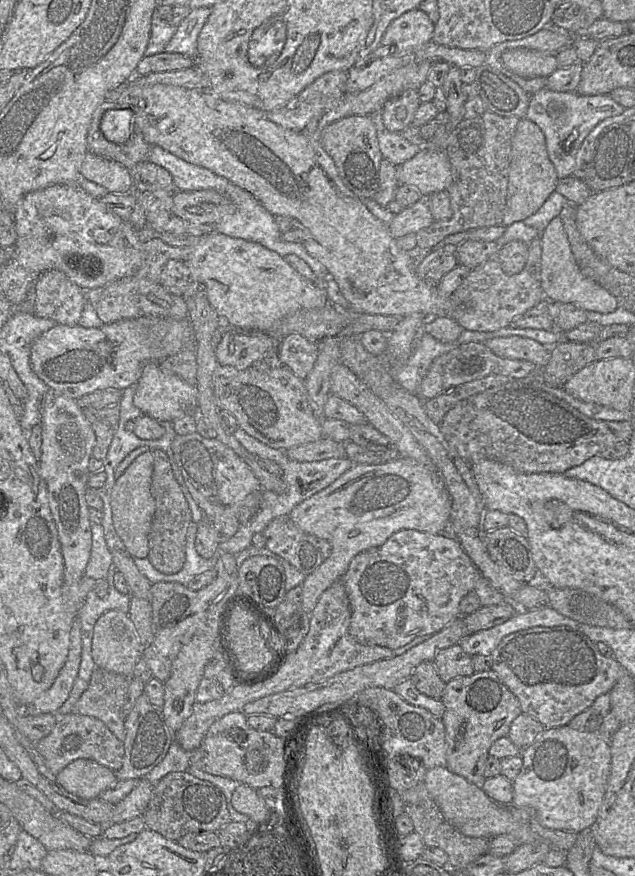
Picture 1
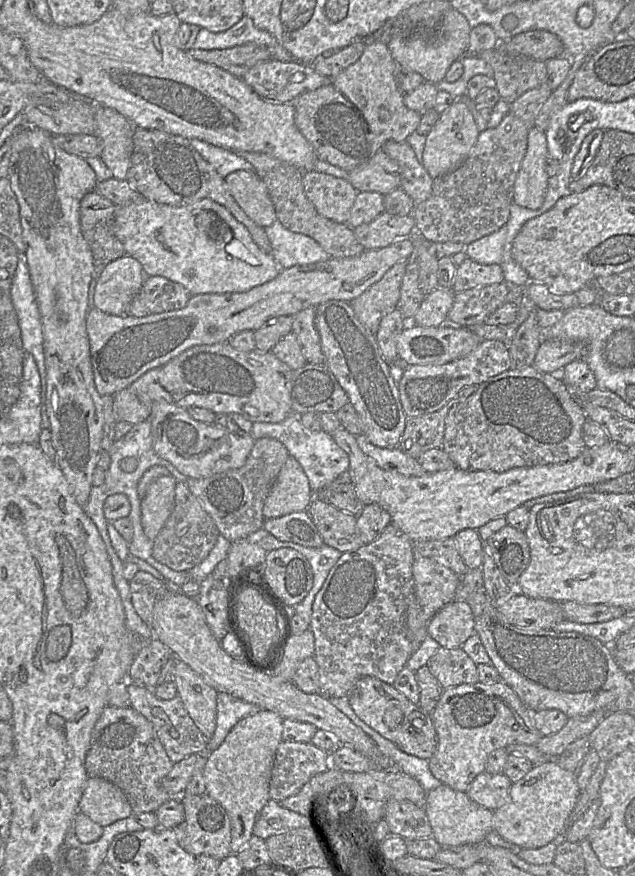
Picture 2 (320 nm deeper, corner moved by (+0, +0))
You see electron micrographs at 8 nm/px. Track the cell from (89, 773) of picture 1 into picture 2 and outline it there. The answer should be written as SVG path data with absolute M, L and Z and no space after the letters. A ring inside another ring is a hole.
M88 777L79 811L102 827L132 815L131 805L122 790L99 777Z

